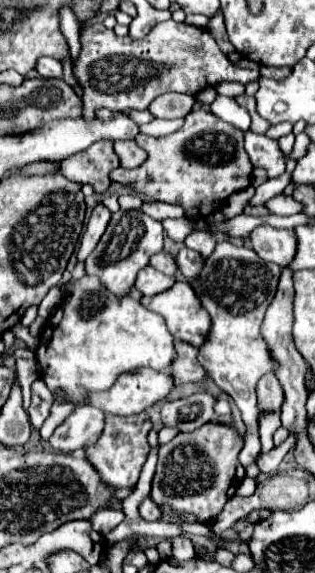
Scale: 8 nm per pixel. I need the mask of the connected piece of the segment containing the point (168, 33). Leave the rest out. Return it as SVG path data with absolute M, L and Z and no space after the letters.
M174 20L154 26L142 40L132 40L130 36L120 38L114 30L96 22L80 28L80 46L80 54L72 62L72 68L76 82L82 86L84 116L88 116L88 120L96 118L100 108L112 112L126 112L132 108L146 110L154 98L166 92L194 96L208 86L218 86L220 82L248 84L260 78L258 70L232 66L206 28L178 24Z

